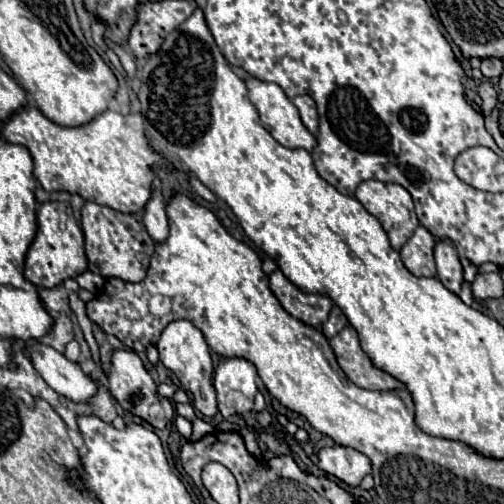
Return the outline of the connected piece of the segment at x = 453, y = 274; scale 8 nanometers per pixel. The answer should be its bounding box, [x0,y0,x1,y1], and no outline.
[435,241,463,293]

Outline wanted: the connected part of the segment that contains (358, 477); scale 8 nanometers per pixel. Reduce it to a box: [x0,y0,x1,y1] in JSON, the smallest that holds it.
[317,445,371,487]

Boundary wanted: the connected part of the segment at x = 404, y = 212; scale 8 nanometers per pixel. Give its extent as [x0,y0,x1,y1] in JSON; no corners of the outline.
[355,179,419,251]

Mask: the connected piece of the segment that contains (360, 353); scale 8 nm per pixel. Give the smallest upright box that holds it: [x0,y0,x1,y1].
[329,325,403,391]

